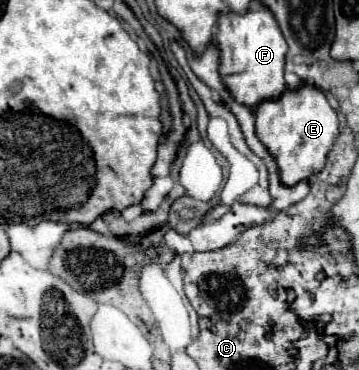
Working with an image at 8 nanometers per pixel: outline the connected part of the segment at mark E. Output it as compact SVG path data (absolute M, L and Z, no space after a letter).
M305 83L303 87L297 87L297 89L285 89L281 93L281 97L261 101L255 107L255 113L257 113L257 125L255 125L257 137L261 139L261 143L265 143L269 153L277 159L277 165L281 167L281 181L283 183L293 185L293 183L299 183L301 179L309 179L313 171L321 171L321 167L325 165L327 153L339 135L337 113L329 105L329 101L325 99L321 89L317 89L313 83L309 83L309 85Z

